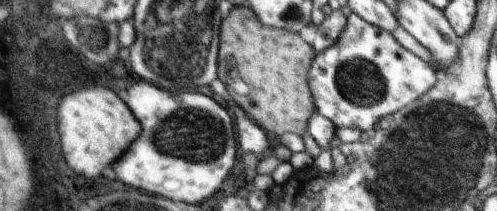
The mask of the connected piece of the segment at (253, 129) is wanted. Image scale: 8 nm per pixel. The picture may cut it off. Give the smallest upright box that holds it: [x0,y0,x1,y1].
[236,106,271,153]

